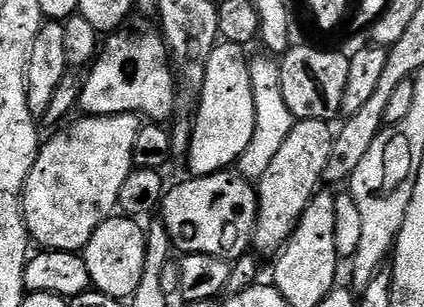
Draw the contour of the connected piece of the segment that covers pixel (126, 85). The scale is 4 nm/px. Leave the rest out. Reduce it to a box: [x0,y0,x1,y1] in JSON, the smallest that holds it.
[79,32,178,123]

